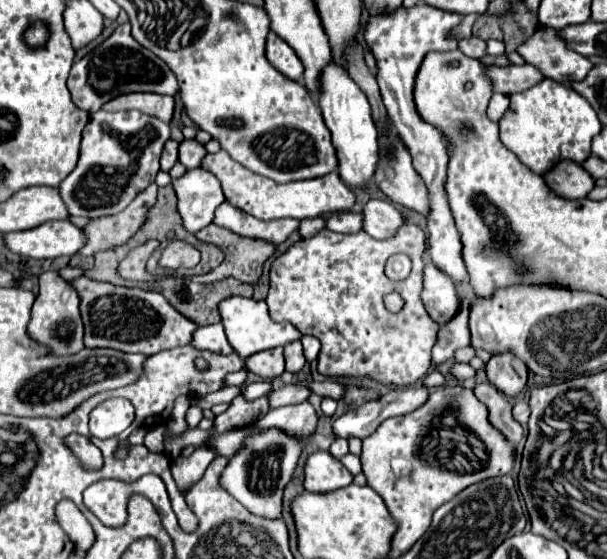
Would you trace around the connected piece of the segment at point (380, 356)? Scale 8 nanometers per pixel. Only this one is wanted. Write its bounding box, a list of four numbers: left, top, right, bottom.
[267,225,439,385]

